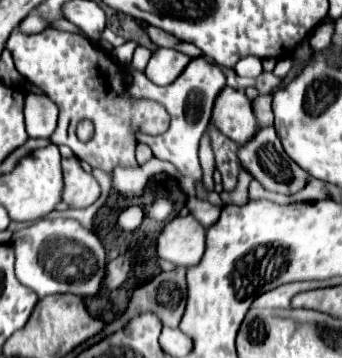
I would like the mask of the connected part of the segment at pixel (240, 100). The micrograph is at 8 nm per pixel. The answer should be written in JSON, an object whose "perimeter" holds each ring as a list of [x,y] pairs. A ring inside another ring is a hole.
{"perimeter":[[[226,88],[224,94],[216,98],[212,126],[216,126],[240,146],[254,138],[258,132],[258,122],[252,112],[252,100],[244,94],[244,90]]]}

